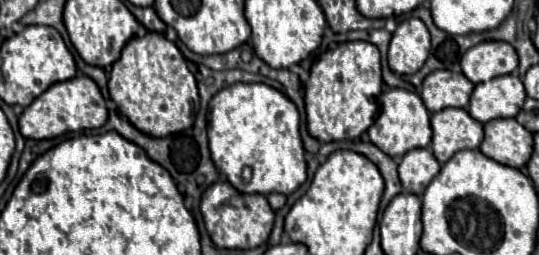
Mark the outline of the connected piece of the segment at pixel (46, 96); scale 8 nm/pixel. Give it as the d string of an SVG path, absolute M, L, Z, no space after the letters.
M77 75L69 81L61 81L51 85L45 93L41 93L29 107L25 107L19 117L19 131L27 139L53 139L71 131L97 129L107 121L105 99L97 87L97 83L87 75Z

